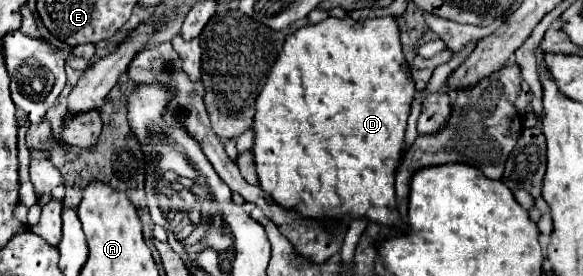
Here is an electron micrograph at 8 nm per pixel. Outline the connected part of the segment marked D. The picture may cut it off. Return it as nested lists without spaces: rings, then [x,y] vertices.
[[[328,17],[320,23],[308,23],[306,27],[290,33],[284,41],[284,47],[272,65],[272,71],[268,75],[268,81],[264,89],[260,91],[256,99],[256,115],[254,115],[254,163],[256,173],[260,179],[260,187],[274,197],[274,201],[298,209],[304,217],[326,217],[326,219],[338,219],[340,215],[350,213],[352,217],[368,217],[374,223],[382,225],[402,225],[398,211],[396,211],[396,193],[394,193],[394,169],[396,163],[404,151],[404,131],[406,131],[406,119],[410,113],[410,103],[416,95],[414,81],[408,71],[408,61],[402,53],[400,39],[398,39],[398,25],[392,17],[382,19],[366,19],[366,21],[354,21],[350,17],[336,19]]]

